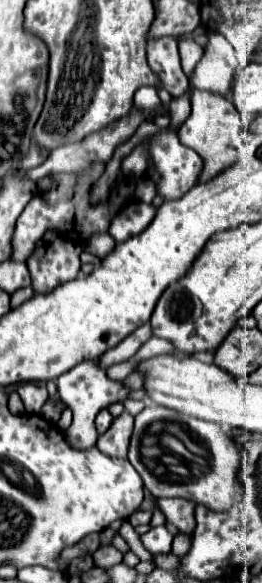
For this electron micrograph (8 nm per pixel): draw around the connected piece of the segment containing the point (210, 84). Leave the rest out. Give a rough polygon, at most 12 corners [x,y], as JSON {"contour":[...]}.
{"contour":[[212,37],[190,73],[200,89],[228,95],[236,53]]}

